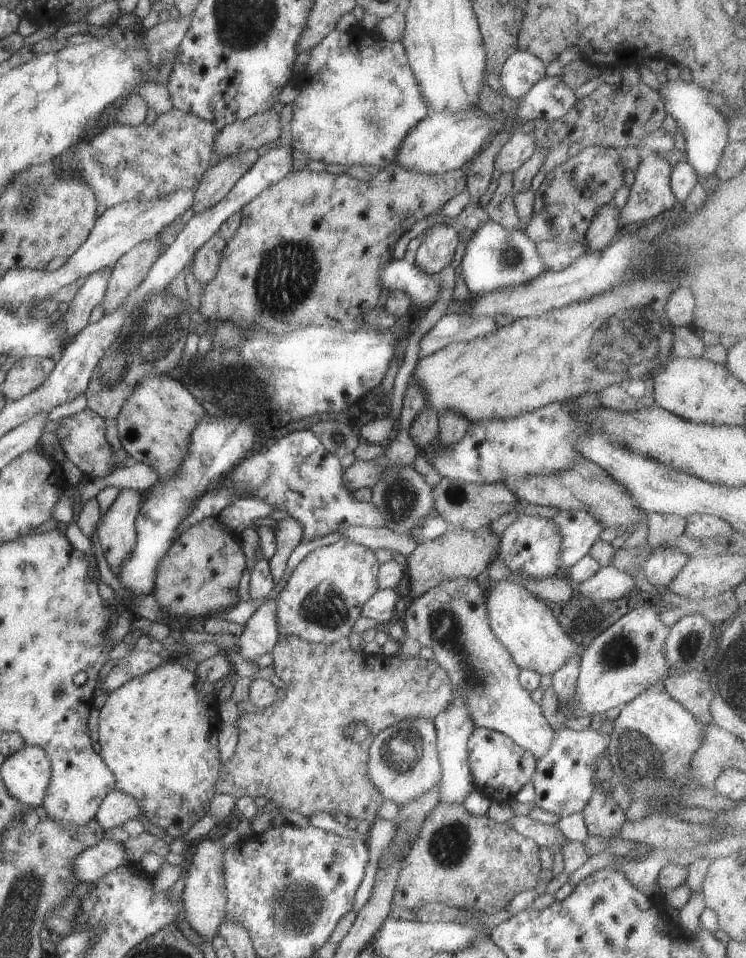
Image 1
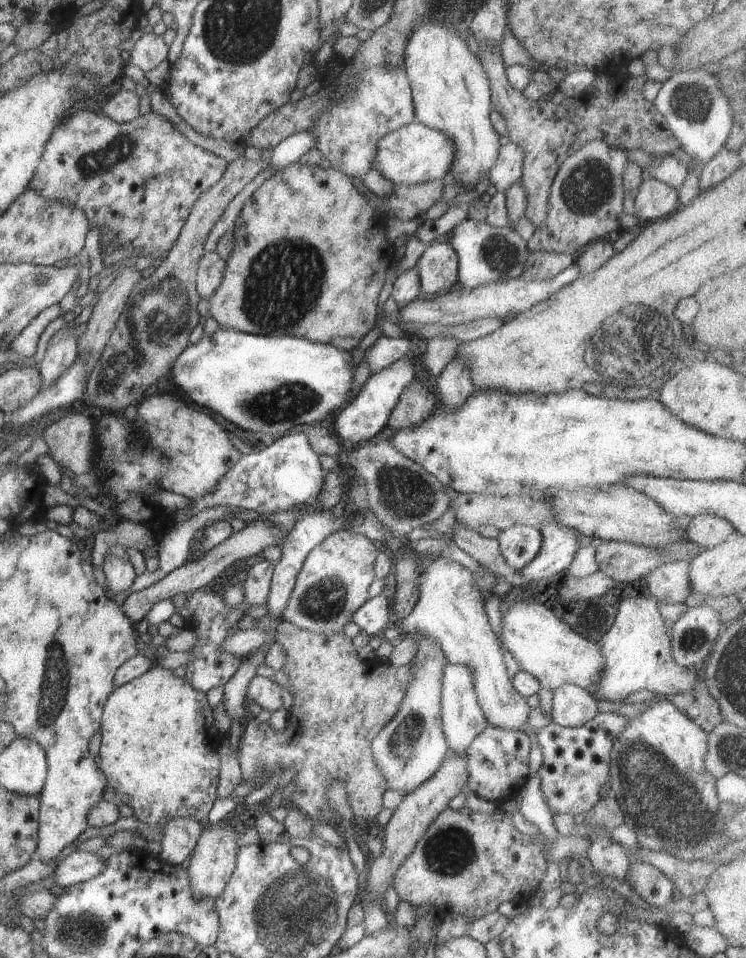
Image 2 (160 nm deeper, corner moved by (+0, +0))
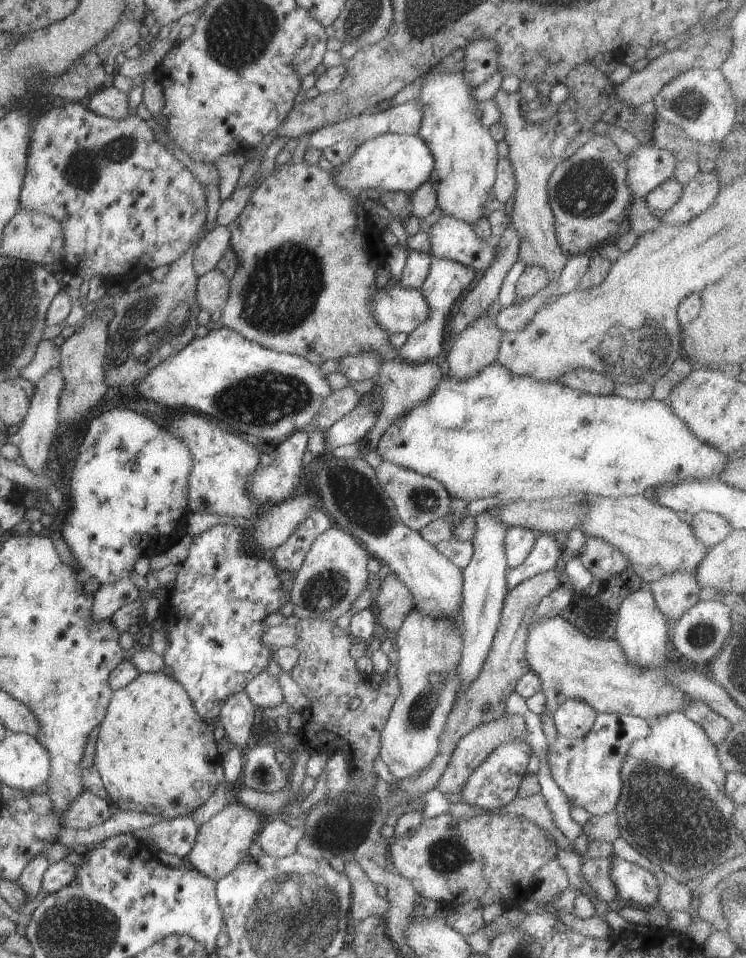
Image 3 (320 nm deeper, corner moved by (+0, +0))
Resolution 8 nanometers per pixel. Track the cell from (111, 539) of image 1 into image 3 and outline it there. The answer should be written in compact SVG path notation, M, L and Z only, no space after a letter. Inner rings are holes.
M130 577L116 580L114 584L104 584L94 595L92 620L108 620L122 606L134 600L140 601L139 596L138 587Z

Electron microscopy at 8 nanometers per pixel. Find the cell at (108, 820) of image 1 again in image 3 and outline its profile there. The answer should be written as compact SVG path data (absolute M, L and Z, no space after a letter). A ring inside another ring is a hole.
M84 792L76 800L72 800L70 808L62 816L64 827L89 829L100 826L113 816L110 808L108 801L90 792Z

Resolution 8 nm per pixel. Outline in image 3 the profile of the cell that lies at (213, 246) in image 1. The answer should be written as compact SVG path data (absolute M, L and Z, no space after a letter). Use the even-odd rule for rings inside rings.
M218 268L206 272L198 279L196 299L201 310L211 314L222 311L229 293L229 279Z

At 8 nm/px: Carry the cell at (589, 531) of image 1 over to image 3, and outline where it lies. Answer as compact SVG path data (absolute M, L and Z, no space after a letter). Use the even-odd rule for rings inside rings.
M542 533L536 538L536 543L527 560L516 568L508 568L508 582L506 582L508 591L513 590L534 575L550 572L552 568L558 567L564 546L560 546L552 533Z

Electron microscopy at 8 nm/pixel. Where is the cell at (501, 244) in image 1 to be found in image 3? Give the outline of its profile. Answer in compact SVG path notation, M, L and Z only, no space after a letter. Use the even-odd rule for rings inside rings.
M449 215L438 218L428 230L431 256L454 260L478 272L486 272L498 252L498 242L482 240L470 224Z

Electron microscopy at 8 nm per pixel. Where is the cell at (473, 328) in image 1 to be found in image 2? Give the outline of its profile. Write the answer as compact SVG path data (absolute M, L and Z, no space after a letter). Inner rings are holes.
M382 336L368 348L363 356L364 368L372 373L380 372L406 353L423 352L423 340L420 337L392 338Z

